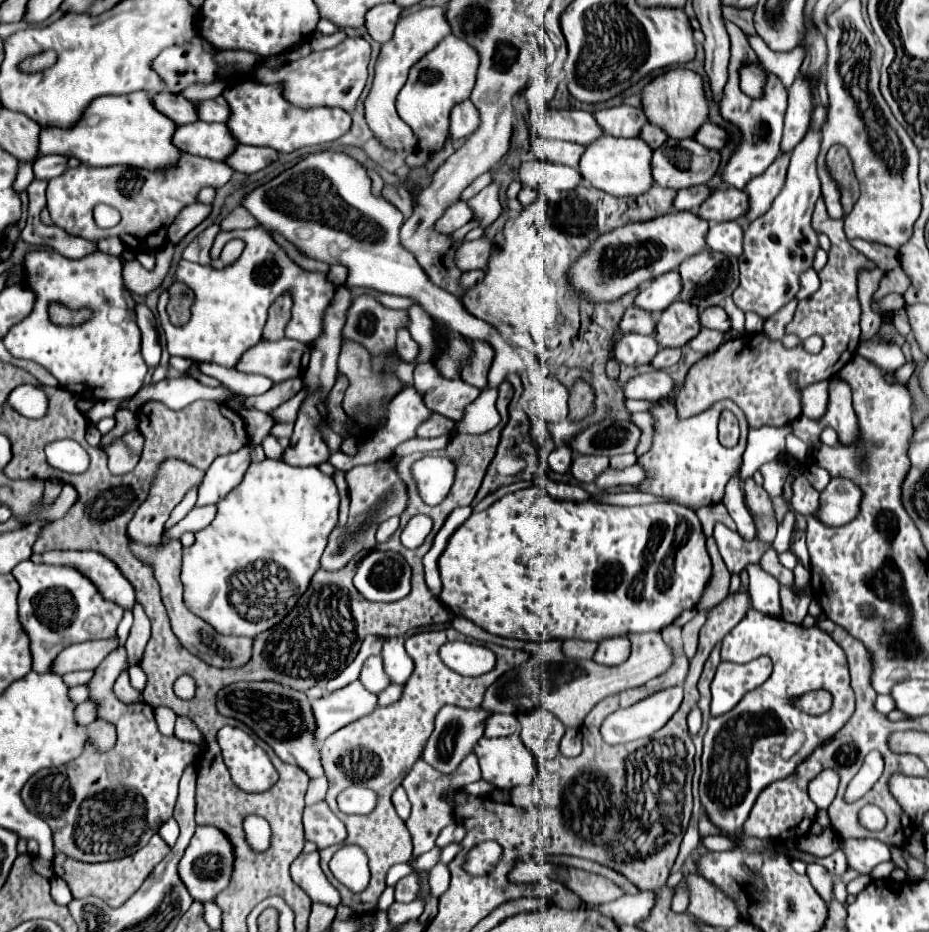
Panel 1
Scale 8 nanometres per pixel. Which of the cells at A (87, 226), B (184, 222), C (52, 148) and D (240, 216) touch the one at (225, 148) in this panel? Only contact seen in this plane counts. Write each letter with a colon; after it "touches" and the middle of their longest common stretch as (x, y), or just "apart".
A: touches (201, 156)
B: apart
C: touches (172, 141)
D: apart

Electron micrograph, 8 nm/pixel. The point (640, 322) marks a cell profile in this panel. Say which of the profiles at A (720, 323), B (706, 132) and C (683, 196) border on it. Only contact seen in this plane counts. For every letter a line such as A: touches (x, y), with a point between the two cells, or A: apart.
A: apart
B: apart
C: apart

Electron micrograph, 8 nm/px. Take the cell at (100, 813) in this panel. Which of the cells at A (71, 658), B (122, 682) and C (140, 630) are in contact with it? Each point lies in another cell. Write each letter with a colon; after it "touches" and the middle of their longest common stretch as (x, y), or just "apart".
A: touches (106, 656)
B: touches (117, 696)
C: touches (126, 656)

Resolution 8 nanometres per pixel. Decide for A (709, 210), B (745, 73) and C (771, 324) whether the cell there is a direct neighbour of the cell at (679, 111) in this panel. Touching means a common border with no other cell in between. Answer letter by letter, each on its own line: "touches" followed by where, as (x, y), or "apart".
A: apart
B: apart
C: apart

